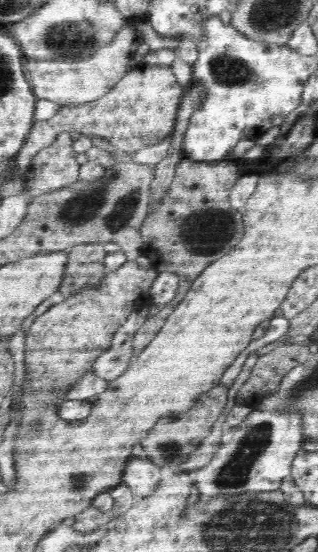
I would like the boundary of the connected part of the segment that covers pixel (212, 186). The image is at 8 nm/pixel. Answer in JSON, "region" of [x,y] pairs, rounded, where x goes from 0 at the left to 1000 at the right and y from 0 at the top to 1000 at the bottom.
{"region":[[[572,286],[550,303],[550,319],[509,355],[497,375],[465,382],[447,402],[447,458],[469,467],[497,495],[535,493],[563,500],[557,540],[525,551],[497,569],[469,574],[418,612],[418,645],[484,614],[550,562],[550,554],[582,540],[613,504],[632,498],[676,471],[692,471],[758,435],[761,389],[723,368],[733,333],[758,319],[733,293],[679,292],[670,295],[607,292]]]}

